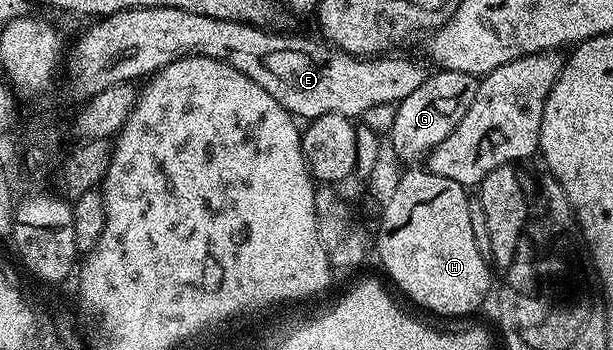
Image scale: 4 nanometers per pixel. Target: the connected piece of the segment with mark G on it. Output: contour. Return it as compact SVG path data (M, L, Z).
M441 68L429 75L422 87L417 87L410 95L406 95L406 99L399 101L390 142L401 162L423 162L432 149L438 147L438 143L442 143L442 139L446 139L450 131L454 131L462 115L470 111L470 103L474 103L477 84L477 78L470 73Z

